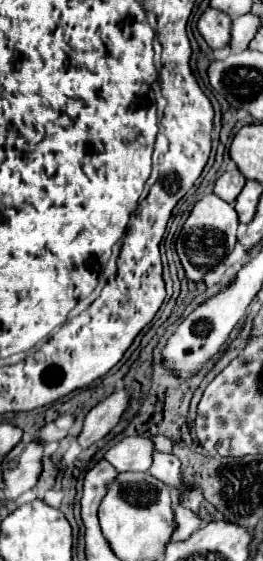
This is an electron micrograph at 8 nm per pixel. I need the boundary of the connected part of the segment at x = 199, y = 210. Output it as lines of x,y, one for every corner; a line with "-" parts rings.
216,194
204,196
190,212
188,220
184,222
184,228
176,240
176,252
180,256
180,262
186,270
186,276
194,282
202,280
206,272
214,270
232,250
236,244
236,228
238,228
238,214
232,204
224,202

